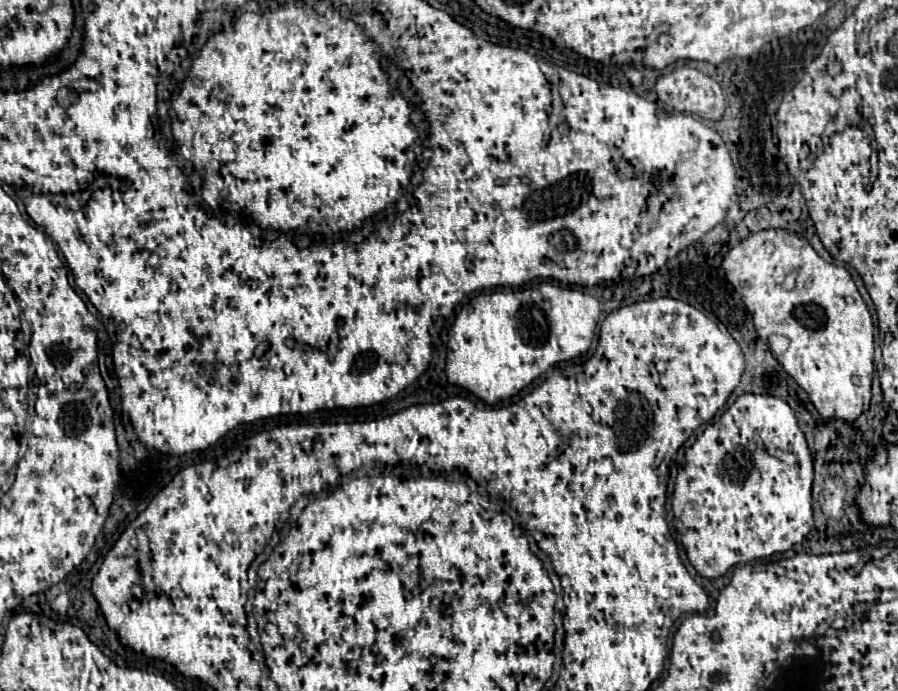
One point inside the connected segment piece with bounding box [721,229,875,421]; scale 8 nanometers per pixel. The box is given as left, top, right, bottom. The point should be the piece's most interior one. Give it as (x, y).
(831, 352)

